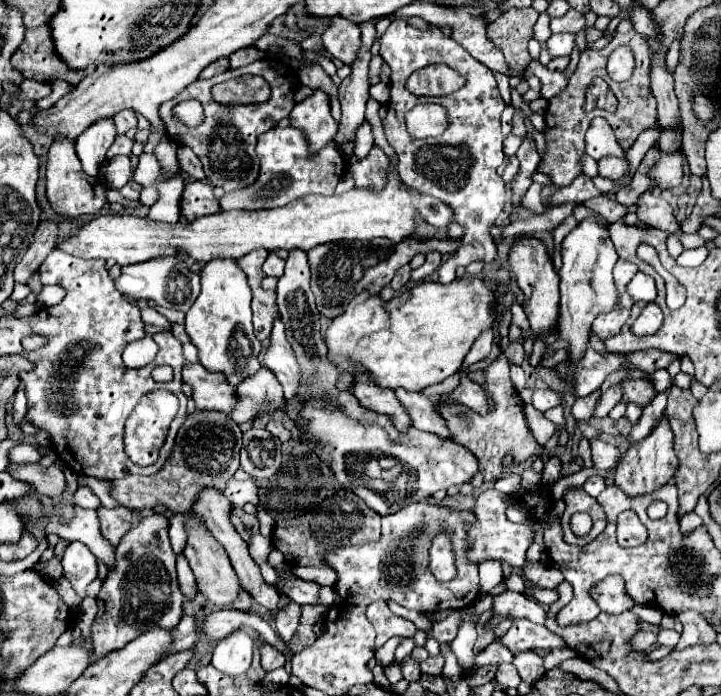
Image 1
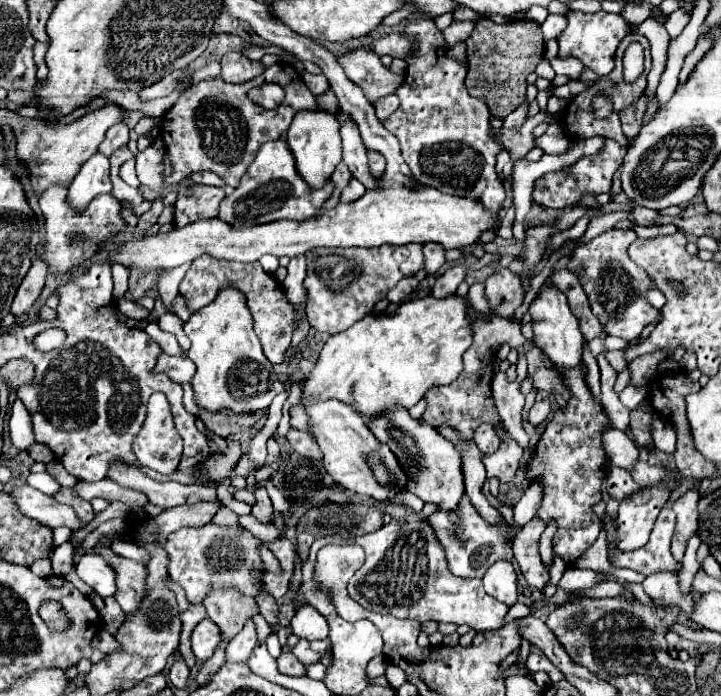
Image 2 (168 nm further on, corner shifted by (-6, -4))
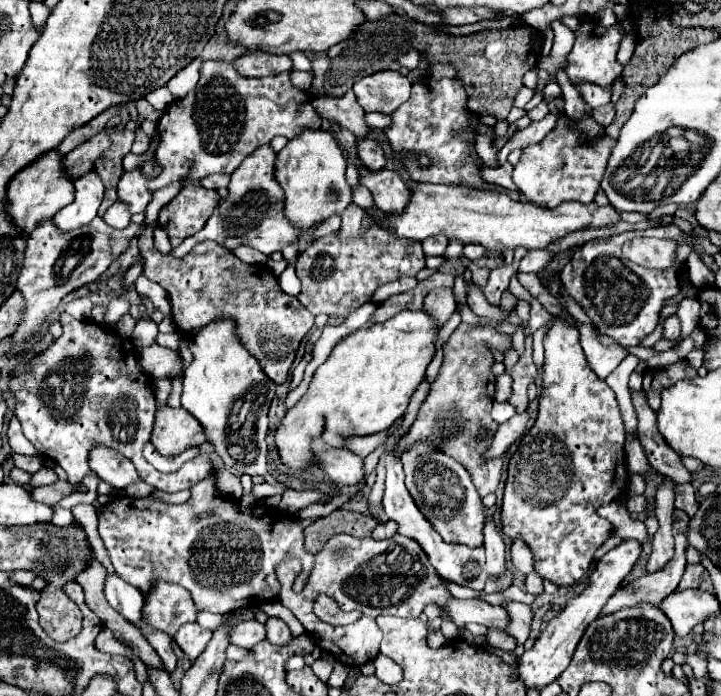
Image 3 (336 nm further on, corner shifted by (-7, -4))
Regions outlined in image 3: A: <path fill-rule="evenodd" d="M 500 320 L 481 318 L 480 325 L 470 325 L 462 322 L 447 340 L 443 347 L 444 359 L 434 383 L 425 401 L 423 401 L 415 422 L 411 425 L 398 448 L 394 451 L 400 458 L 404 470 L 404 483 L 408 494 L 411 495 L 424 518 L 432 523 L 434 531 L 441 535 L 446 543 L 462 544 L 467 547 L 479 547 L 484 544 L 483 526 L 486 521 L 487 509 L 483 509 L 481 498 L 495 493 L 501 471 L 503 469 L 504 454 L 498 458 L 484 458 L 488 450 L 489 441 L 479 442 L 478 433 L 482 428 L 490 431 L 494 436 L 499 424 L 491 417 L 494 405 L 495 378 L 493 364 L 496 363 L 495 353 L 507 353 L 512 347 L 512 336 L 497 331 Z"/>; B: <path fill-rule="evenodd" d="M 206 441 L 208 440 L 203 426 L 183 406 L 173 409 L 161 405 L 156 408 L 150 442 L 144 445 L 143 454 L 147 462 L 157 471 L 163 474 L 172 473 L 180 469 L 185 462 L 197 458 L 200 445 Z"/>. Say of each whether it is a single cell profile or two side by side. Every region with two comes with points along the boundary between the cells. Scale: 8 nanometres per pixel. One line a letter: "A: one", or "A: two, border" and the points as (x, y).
A: two, border (400, 457), (399, 454), (412, 442), (426, 439), (454, 458), (466, 470), (481, 497)
B: two, border (149, 442), (161, 454), (167, 457), (177, 454), (191, 445), (195, 445), (198, 448)

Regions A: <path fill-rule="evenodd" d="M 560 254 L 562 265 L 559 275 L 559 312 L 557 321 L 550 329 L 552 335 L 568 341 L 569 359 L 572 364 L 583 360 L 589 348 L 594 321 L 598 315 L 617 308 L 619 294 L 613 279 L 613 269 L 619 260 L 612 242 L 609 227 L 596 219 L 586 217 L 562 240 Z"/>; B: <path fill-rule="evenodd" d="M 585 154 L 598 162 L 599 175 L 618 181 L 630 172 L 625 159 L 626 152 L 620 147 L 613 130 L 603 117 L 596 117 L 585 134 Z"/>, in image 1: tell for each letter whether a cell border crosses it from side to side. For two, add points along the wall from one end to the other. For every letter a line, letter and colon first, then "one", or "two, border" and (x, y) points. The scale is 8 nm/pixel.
A: one
B: two, border (624, 158), (607, 155), (602, 156), (598, 161)

